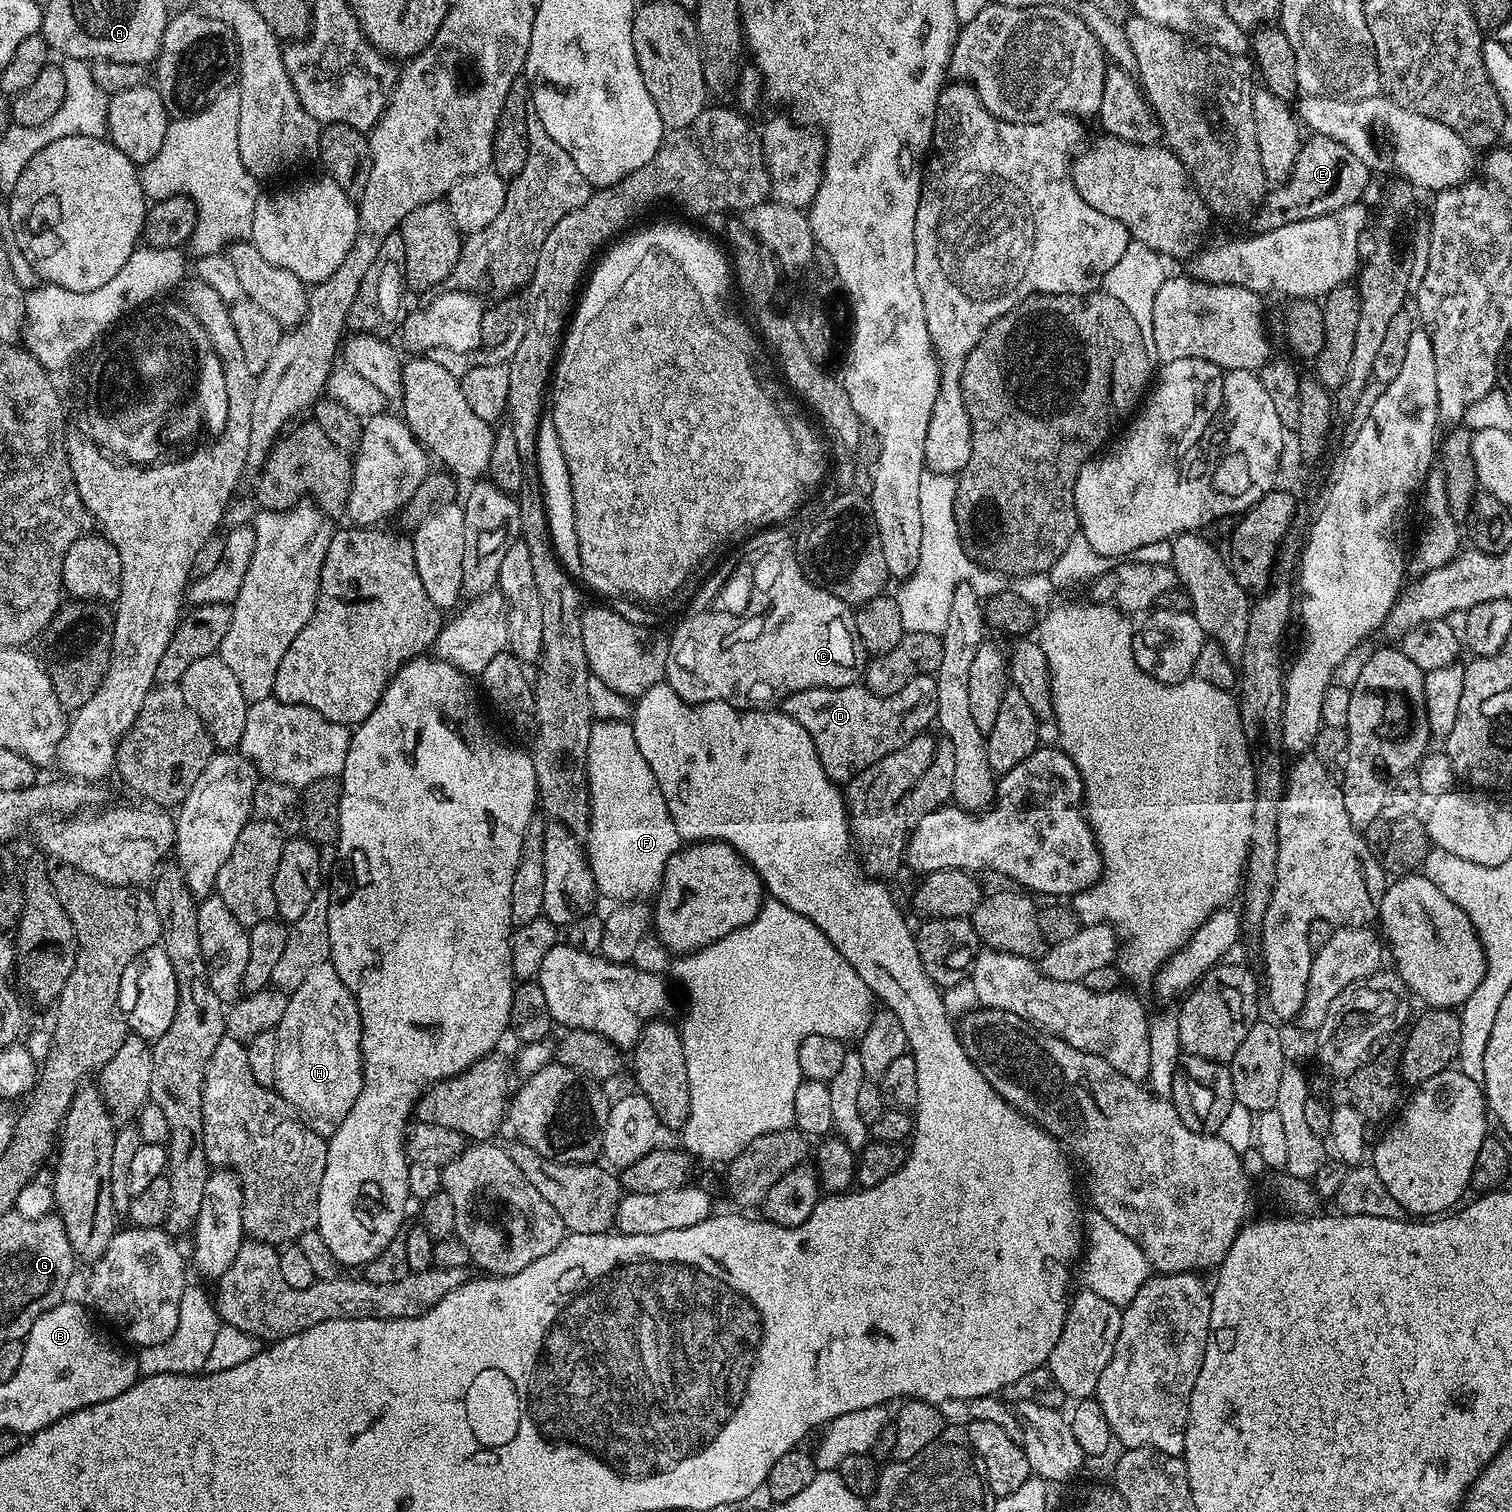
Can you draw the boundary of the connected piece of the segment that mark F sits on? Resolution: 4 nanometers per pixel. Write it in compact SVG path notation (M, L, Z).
M602 778L600 786L588 782L590 818L586 833L586 855L594 874L596 891L603 899L605 896L608 900L614 900L612 902L629 902L655 897L664 883L668 860L682 847L674 818L670 818L670 810L666 806L666 798L662 798L658 778L648 778L648 782L652 788L634 788L630 778Z

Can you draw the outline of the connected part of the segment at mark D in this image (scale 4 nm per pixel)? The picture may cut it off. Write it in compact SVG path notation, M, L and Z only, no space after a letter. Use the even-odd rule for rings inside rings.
M925 674L906 682L898 694L889 696L874 694L857 682L841 688L789 692L783 700L784 715L794 718L810 734L828 777L833 782L847 782L886 758L886 754L902 750L910 738L927 733L931 724L933 727L938 710L938 686L935 675Z

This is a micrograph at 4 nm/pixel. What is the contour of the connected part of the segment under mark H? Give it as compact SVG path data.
M329 962L314 966L306 974L302 986L288 996L286 1014L274 1029L278 1038L278 1074L275 1091L279 1092L322 1137L333 1136L342 1126L342 1118L350 1114L350 1106L358 1102L358 1094L364 1081L362 1062L362 1026L356 999L350 994L346 982L338 978L338 970Z

